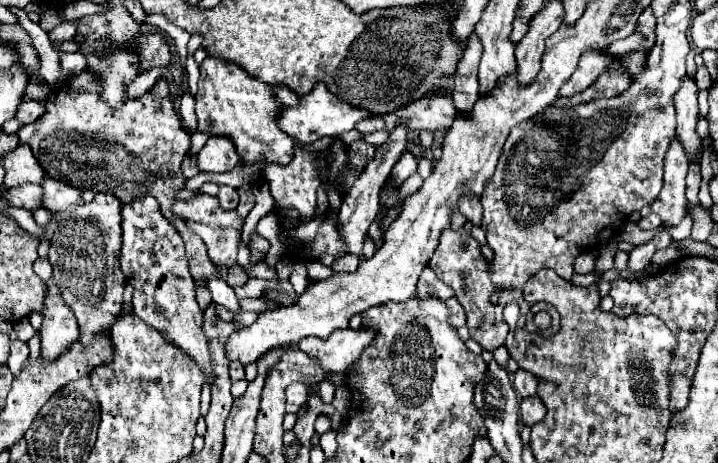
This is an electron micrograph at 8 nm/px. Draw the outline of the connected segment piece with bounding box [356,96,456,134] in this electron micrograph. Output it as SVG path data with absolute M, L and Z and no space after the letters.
M432 96L428 100L416 100L416 104L406 104L396 112L360 120L356 124L356 130L362 134L374 130L392 132L396 126L406 126L410 130L432 130L432 132L448 130L456 116L456 108L450 98L452 96Z

